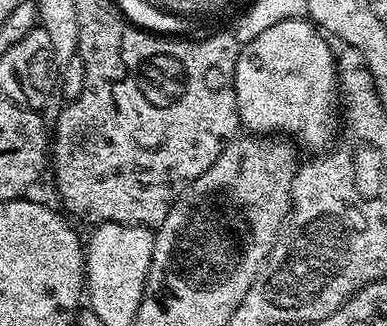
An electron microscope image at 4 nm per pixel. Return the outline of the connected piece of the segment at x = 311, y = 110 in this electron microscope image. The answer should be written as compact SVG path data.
M309 18L292 19L280 21L276 25L272 25L256 37L251 43L245 44L239 50L238 60L236 61L236 73L234 74L234 92L236 93L236 105L238 106L238 117L241 126L247 132L253 133L259 137L269 136L271 133L281 133L283 136L291 137L293 140L299 141L302 139L304 146L310 150L310 153L321 153L331 146L332 140L336 135L336 108L340 103L340 96L338 93L338 69L336 66L336 55L328 44L327 36L323 34L319 28L315 27L310 22Z

